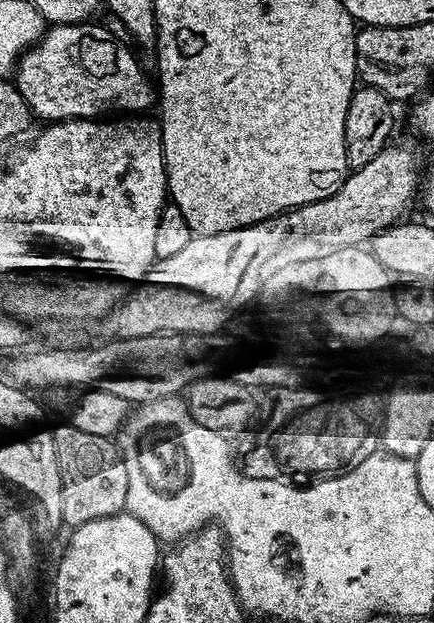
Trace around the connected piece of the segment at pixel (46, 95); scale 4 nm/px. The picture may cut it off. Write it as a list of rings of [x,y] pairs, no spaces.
[[[96,23],[53,24],[16,62],[16,90],[29,110],[41,117],[41,122],[136,115],[148,111],[151,105],[153,108],[154,85],[148,82],[137,54],[131,48],[128,50],[110,30],[92,24]]]

